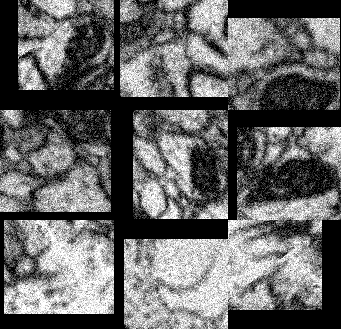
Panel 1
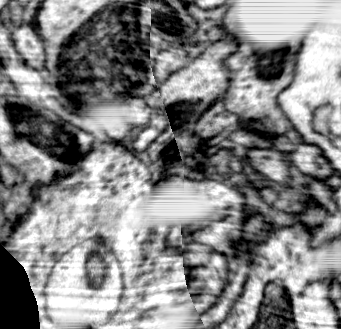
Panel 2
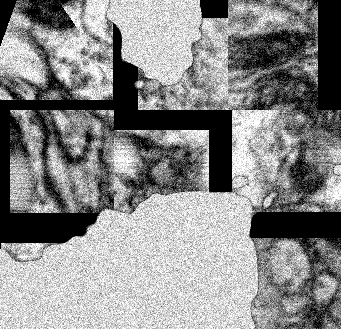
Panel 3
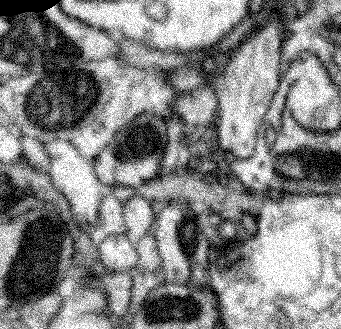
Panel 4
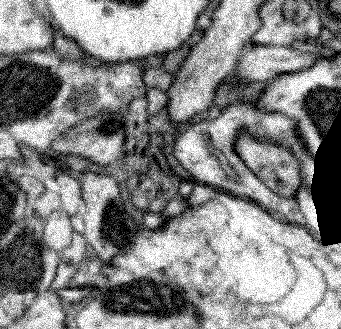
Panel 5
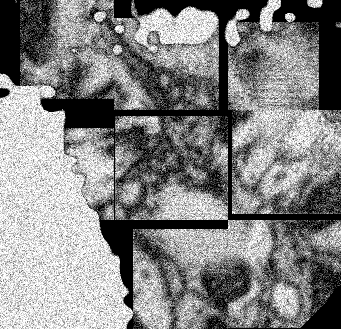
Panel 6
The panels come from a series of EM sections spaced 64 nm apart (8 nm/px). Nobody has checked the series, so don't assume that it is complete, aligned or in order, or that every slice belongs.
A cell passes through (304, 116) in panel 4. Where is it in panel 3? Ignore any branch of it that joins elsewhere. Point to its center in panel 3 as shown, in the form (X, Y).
(73, 129)

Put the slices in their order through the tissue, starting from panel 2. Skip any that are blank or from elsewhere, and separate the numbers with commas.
2, 3, 1, 5, 6, 4

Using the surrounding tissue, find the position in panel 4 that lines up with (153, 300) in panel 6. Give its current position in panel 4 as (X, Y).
(130, 18)

